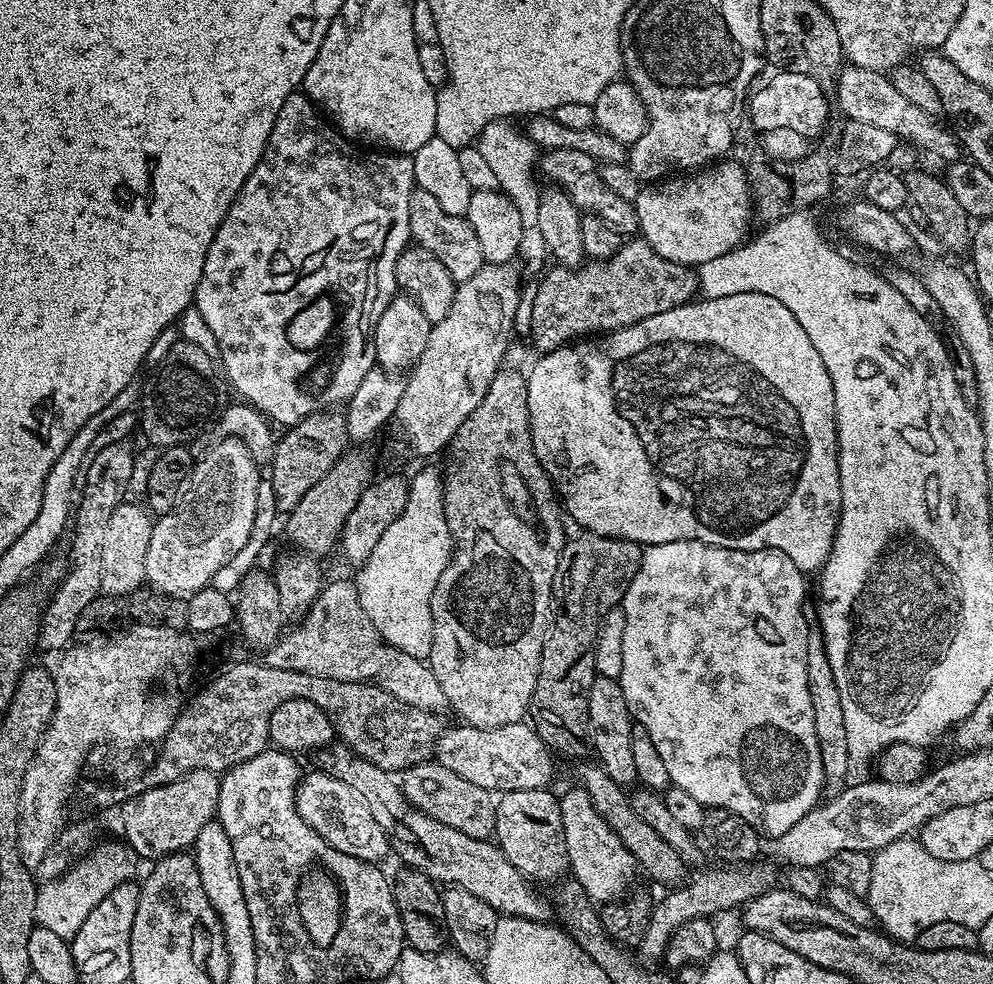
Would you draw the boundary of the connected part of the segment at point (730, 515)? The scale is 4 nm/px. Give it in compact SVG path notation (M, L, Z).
M726 294L726 298L703 298L693 299L687 304L666 310L666 314L654 314L654 318L646 318L634 326L620 328L616 332L609 332L599 338L584 338L579 342L566 344L562 348L555 348L552 352L545 352L535 357L536 365L529 372L526 372L528 381L528 413L530 414L530 430L532 431L532 441L534 442L534 454L538 454L538 462L546 470L546 474L552 480L552 487L555 488L559 503L563 511L576 524L581 524L584 532L593 532L599 536L609 536L610 538L622 538L641 546L649 544L661 544L662 542L682 542L683 540L693 540L703 544L713 544L722 546L730 550L762 550L763 548L773 548L782 550L794 566L805 574L819 573L824 564L828 561L828 556L832 552L832 543L836 537L836 527L840 521L840 503L842 502L842 490L840 489L840 454L836 446L836 407L834 406L834 382L830 382L830 374L826 370L826 362L822 362L822 354L814 350L814 342L810 342L810 334L802 330L802 322L778 302L770 294Z

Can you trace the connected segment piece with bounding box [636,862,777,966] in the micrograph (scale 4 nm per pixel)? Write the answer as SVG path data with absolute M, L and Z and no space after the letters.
M760 863L720 866L724 868L712 868L698 875L695 873L684 885L667 891L664 894L666 896L652 907L647 929L643 932L636 950L640 962L648 966L657 965L663 959L668 942L678 926L684 925L689 920L712 918L715 917L714 914L732 908L739 909L747 900L753 900L768 892L777 883L776 876L772 873L770 865Z

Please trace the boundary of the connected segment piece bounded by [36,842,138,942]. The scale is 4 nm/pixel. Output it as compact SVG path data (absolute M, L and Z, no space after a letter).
M126 842L102 844L94 849L85 860L77 859L68 871L50 880L43 881L36 889L36 923L41 928L58 934L58 938L69 942L82 930L82 922L90 910L114 890L121 882L129 879L136 868L138 857Z

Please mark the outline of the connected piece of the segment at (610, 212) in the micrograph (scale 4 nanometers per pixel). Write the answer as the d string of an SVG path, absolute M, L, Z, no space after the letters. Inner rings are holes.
M582 150L545 151L539 157L538 172L541 177L544 175L549 180L549 185L566 193L581 213L602 218L614 231L620 233L621 237L632 238L639 233L640 227L635 203L622 198L620 194L614 194L614 190L610 190L610 186L606 186L606 182L600 176L598 161L590 158L590 154L582 154Z

